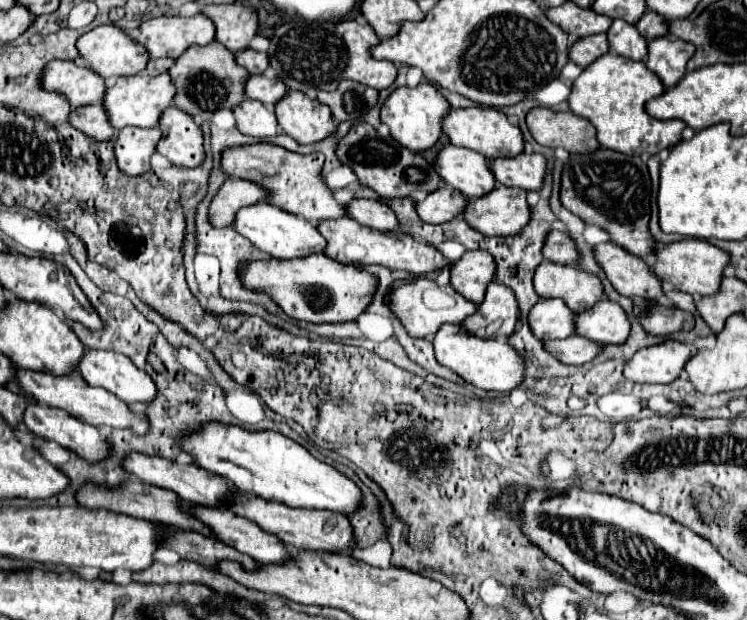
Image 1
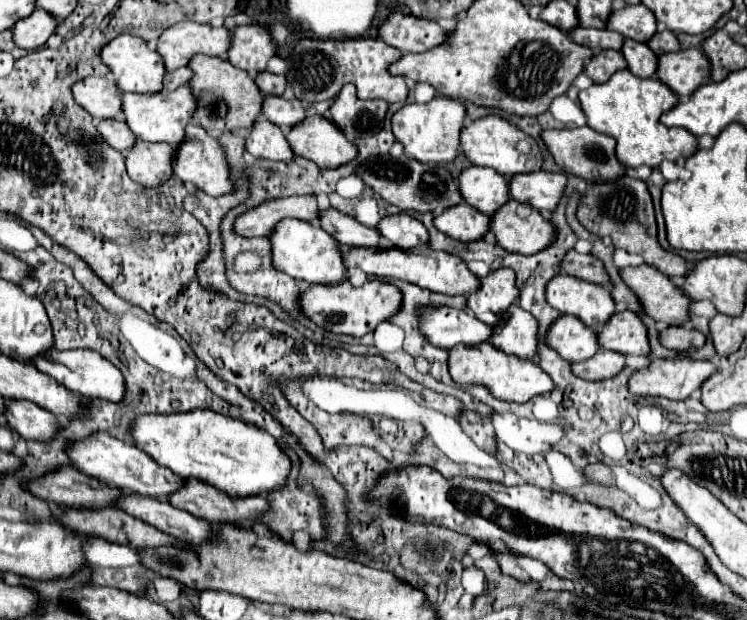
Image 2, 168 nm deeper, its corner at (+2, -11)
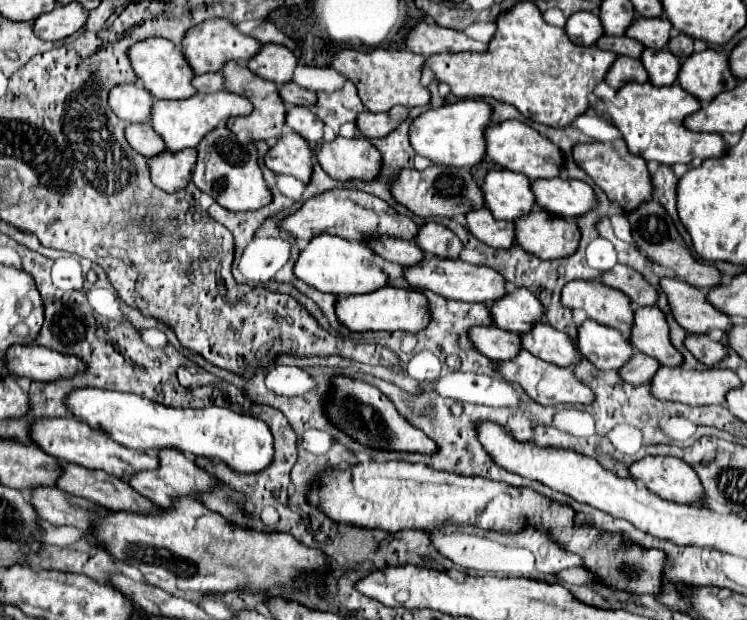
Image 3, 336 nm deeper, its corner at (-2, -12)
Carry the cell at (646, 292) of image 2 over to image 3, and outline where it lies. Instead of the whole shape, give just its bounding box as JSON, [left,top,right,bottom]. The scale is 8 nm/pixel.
[661,278,731,334]

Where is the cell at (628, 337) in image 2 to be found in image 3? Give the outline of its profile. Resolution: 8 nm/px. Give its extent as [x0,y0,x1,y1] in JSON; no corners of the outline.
[631,306,685,366]

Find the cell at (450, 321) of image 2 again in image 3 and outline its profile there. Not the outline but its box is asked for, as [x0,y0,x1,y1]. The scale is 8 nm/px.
[469,326,523,360]

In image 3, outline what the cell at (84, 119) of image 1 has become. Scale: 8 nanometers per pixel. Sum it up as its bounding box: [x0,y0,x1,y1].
[125,122,167,158]

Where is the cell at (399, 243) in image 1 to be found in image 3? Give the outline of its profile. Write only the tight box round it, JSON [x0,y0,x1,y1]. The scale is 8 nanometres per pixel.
[405,254,507,302]

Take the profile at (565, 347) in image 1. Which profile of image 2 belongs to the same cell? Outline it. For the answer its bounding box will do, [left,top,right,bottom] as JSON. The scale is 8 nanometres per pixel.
[571,351,625,381]

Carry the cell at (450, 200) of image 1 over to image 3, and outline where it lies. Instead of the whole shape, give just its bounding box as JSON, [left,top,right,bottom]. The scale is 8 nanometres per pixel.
[467,208,515,248]

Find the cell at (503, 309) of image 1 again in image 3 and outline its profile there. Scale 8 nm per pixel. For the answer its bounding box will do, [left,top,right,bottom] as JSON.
[521,324,583,368]

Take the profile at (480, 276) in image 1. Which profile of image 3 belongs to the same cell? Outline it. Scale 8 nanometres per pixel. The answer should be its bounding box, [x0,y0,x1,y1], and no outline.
[491,288,545,334]

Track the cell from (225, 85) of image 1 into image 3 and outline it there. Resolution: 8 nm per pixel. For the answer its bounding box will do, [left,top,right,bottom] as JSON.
[223,62,287,140]

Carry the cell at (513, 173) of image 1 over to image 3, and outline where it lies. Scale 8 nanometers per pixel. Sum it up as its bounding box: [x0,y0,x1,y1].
[533,180,597,218]

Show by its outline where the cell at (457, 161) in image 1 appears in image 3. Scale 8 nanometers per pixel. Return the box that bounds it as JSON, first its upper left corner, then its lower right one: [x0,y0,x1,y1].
[483,170,535,220]

